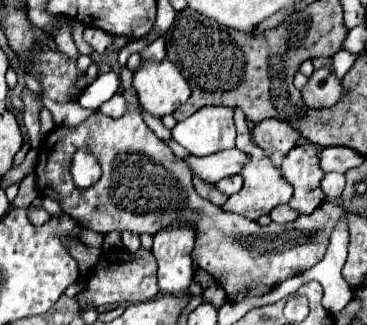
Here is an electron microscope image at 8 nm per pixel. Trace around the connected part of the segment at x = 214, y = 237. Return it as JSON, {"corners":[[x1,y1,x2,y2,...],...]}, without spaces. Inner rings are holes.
{"corners":[[126,66,120,68,120,82,122,82,124,94,128,94,126,96,128,110,124,116,110,118,102,112,92,112,82,124,72,126,72,128,58,126,44,138,42,148,40,148,40,158,36,164,36,186,38,186,40,196,48,196,48,198,56,200,68,216,72,216,76,222,80,222,80,226,96,230,100,234,108,234,112,230,120,230,120,232,130,230,136,234,156,234,166,226,178,226,178,224,192,226,196,232,196,246,192,250,192,260,198,268,202,268,214,276,216,284,226,290,230,302,240,302,248,296,262,296,262,294,270,292,272,286,294,276,296,270,308,270,316,262,320,262,320,258,326,254,328,238,330,238,334,224,342,218,342,214,346,214,344,208,332,206,332,202,324,202,310,216,298,216,294,222,288,222,288,224,272,222,268,226,260,226,244,216,216,208,212,202,208,202,196,194,196,190,192,186,192,172,186,166,186,162,176,158,172,154,172,150,168,148,168,144,164,144,160,138,156,138,156,134,152,134,152,130,144,124,144,120,140,116,138,98,132,92,132,70,128,70],[80,146,88,146,102,166,100,182,86,190,76,188,72,184,72,178,68,172,72,154]]}

